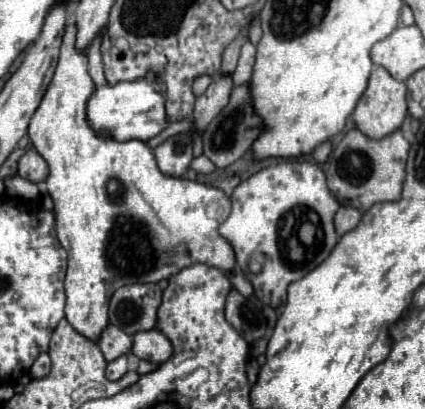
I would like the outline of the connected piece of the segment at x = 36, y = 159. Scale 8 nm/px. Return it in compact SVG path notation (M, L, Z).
M27 149L25 155L19 159L19 177L31 181L31 183L39 183L47 177L47 163L45 159L35 151L35 149Z

